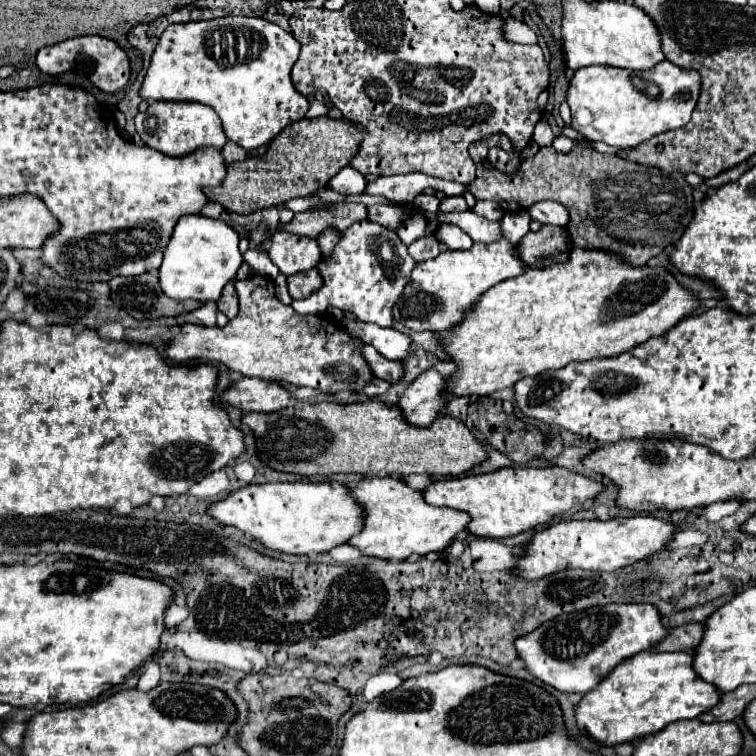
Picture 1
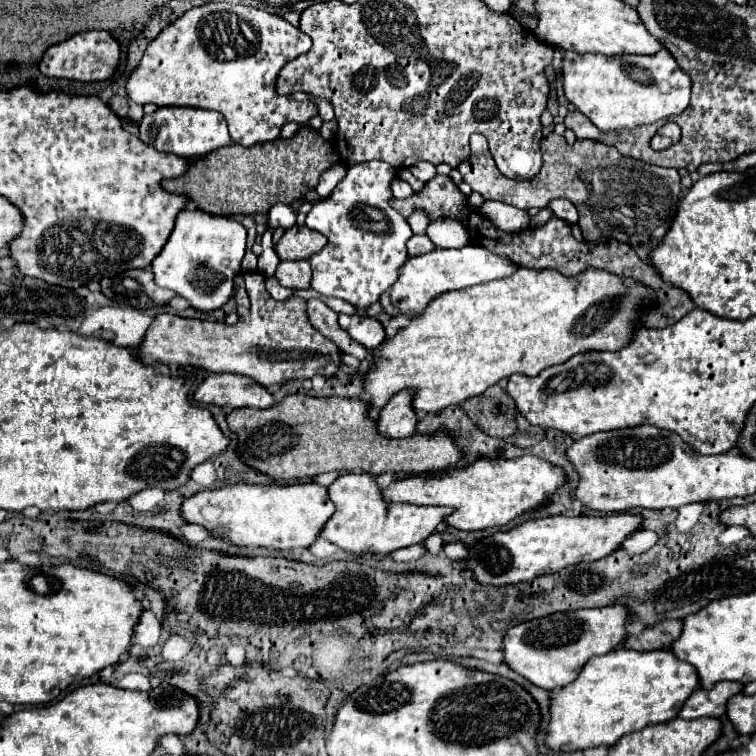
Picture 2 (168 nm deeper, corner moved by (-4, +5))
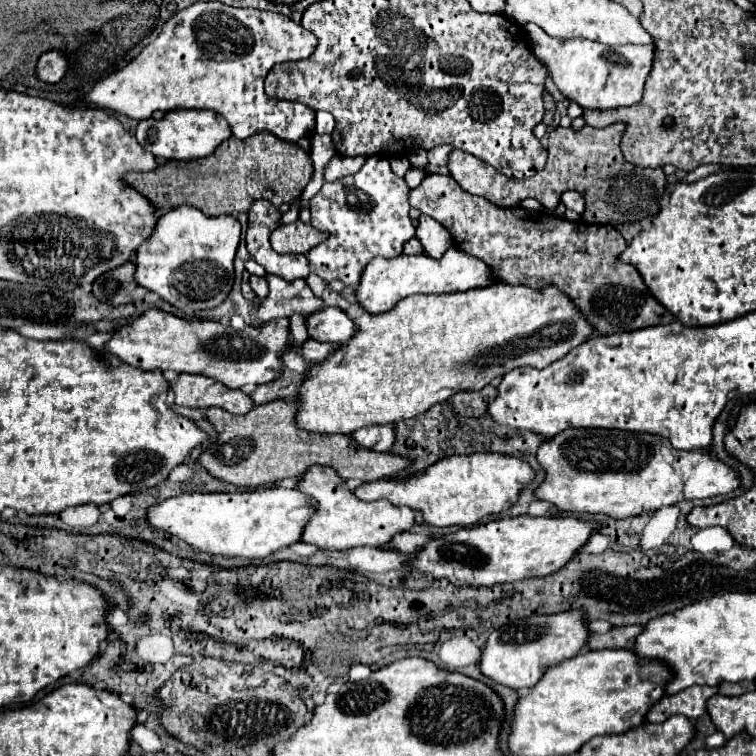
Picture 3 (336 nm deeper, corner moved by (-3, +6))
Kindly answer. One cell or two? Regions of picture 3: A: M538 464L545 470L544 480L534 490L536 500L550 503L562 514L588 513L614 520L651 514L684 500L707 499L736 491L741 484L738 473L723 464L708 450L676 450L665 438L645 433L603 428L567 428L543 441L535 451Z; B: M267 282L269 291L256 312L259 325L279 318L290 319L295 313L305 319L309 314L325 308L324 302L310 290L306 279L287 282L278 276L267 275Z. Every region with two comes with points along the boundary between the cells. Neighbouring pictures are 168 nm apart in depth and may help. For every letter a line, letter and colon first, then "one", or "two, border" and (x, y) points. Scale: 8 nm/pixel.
A: one
B: one

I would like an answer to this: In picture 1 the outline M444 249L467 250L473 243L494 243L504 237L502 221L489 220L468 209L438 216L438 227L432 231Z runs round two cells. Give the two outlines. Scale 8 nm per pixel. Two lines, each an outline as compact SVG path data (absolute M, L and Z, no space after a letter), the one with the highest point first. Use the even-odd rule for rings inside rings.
M472 209L441 214L438 216L438 223L456 224L473 239L474 243L494 243L504 237L502 221L489 220Z
M438 223L432 234L435 235L437 242L448 250L467 250L474 243L473 239L456 224Z

